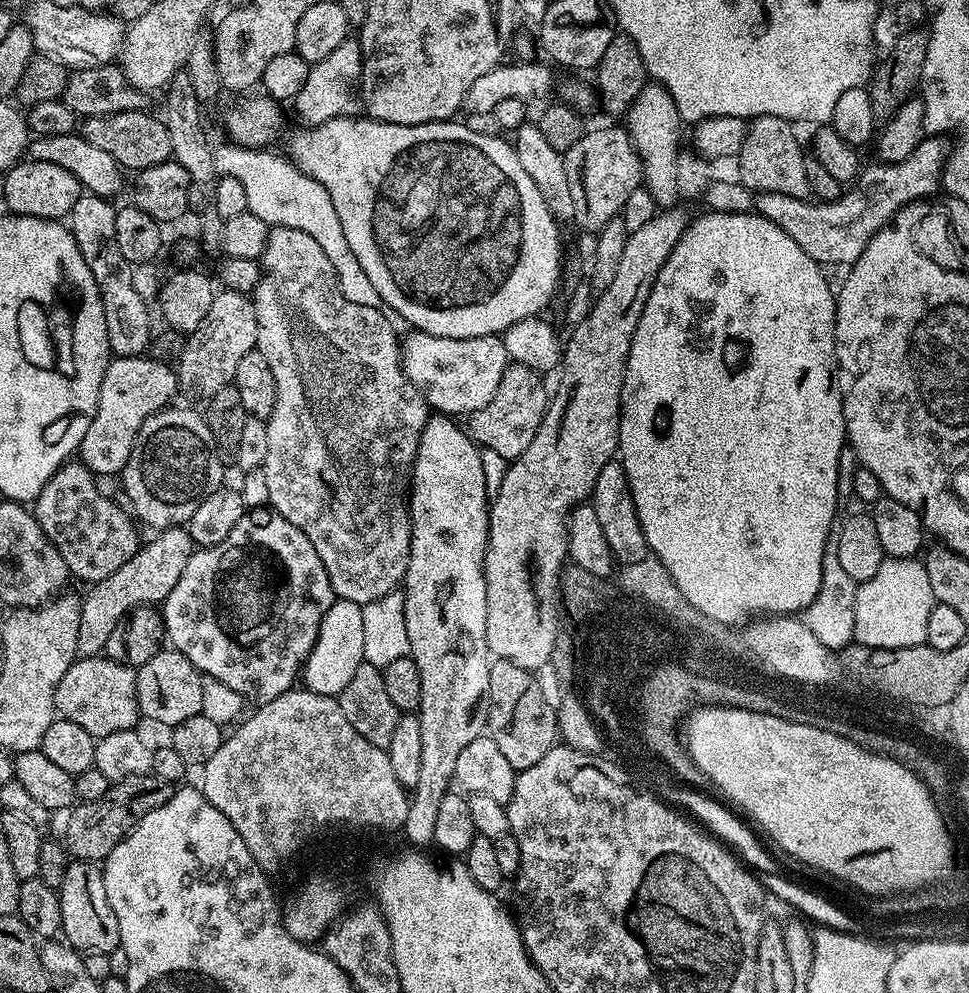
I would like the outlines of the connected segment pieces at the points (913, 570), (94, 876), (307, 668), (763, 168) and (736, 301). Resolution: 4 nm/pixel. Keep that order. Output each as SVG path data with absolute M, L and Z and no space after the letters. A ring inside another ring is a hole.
M887 557L873 578L857 585L854 640L868 648L902 649L926 642L927 619L935 600L923 563L916 558Z
M73 859L62 878L58 895L62 910L60 930L71 947L81 954L110 953L120 947L118 918L114 918L114 910L110 910L110 898L106 898L106 882L99 863Z
M333 599L330 610L322 618L322 626L318 630L318 638L310 650L302 669L302 684L307 691L323 696L339 697L340 692L346 689L353 678L358 666L364 662L364 651L362 650L362 607L359 604L342 600Z
M757 116L748 125L738 157L738 180L753 193L773 192L807 197L810 189L806 178L806 152L800 149L800 140L791 123L777 116Z
M708 210L705 213L689 223L678 246L670 250L670 258L666 258L662 270L658 270L658 278L654 278L650 298L646 298L646 310L642 310L642 318L638 318L620 395L618 459L626 470L649 553L660 559L659 567L667 570L685 603L717 625L740 626L753 618L803 613L822 586L824 552L837 519L838 500L834 490L838 488L839 454L846 446L844 398L836 363L836 296L824 277L825 269L816 264L786 230L778 230L774 222L757 216L752 210L736 213Z

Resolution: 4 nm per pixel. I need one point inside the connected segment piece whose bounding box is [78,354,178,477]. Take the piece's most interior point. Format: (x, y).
(134, 387)

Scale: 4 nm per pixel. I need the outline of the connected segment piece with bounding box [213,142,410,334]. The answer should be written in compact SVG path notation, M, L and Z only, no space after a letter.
M225 142L216 144L213 151L213 162L220 176L235 178L246 193L248 211L258 214L262 222L272 228L293 228L302 230L302 234L310 234L318 246L322 246L326 258L330 258L330 266L334 266L338 286L350 302L365 304L380 309L382 318L386 318L390 330L398 334L409 331L410 325L398 310L385 306L384 299L374 290L370 278L366 278L366 270L358 266L358 258L350 250L346 242L346 234L342 234L342 222L338 222L338 214L334 214L334 202L330 202L330 194L326 194L326 186L322 186L312 176L308 176L288 159L287 155L275 156L269 150L244 148L240 144Z

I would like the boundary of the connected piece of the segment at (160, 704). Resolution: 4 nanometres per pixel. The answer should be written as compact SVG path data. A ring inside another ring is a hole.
M161 650L142 667L135 669L137 698L141 717L145 721L165 724L168 730L186 722L186 718L200 715L202 710L202 686L205 677L182 653L175 650Z

